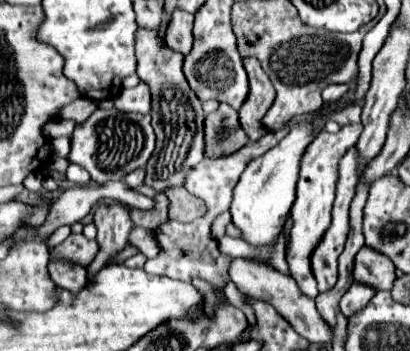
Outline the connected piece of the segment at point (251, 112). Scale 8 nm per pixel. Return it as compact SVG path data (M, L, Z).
M246 57L244 59L244 69L248 73L248 97L244 105L240 107L240 123L250 137L250 141L258 141L264 133L268 133L260 125L260 117L264 117L264 111L270 109L274 101L274 87L268 79L268 75L262 71L260 61L256 57Z

